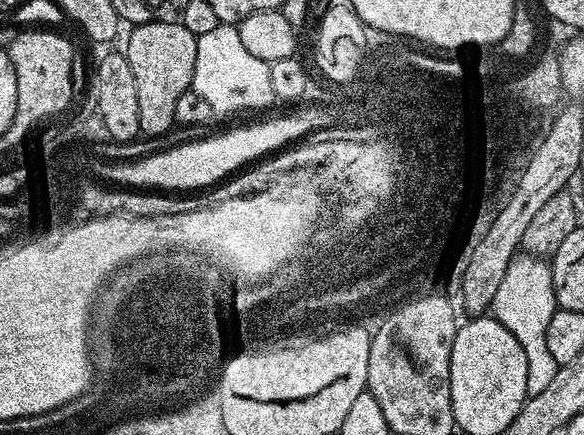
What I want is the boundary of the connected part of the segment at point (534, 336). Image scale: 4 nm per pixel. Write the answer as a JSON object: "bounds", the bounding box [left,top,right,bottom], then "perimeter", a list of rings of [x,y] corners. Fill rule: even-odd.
{"bounds":[492,255,558,395],"perimeter":[[[516,255],[508,264],[507,274],[497,288],[496,297],[492,306],[492,315],[524,347],[524,359],[528,359],[528,387],[529,395],[540,395],[552,379],[556,379],[558,364],[552,359],[552,351],[548,351],[548,323],[552,319],[556,308],[554,295],[554,280],[552,279],[551,266],[542,261],[538,255]]]}

